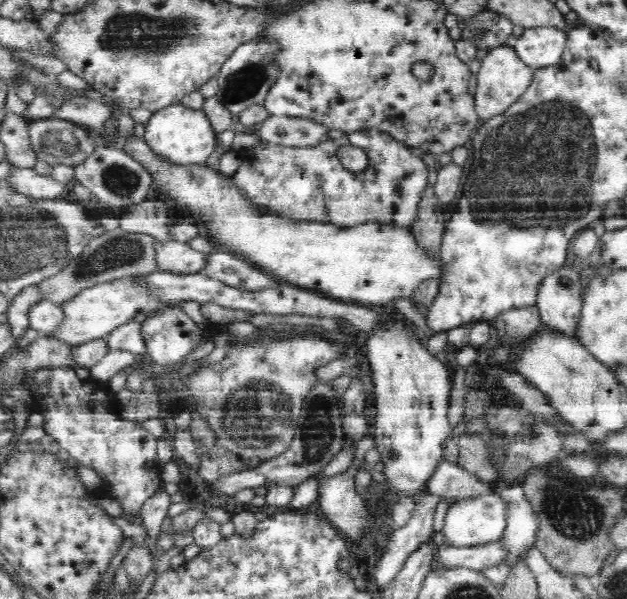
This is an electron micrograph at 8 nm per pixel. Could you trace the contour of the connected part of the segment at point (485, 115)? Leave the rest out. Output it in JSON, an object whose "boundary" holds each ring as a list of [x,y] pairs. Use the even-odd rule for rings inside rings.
{"boundary":[[[506,45],[493,48],[481,61],[481,64],[474,96],[478,121],[481,126],[484,126],[484,124],[490,124],[490,120],[494,120],[494,118],[498,118],[497,116],[510,110],[528,92],[528,88],[532,86],[535,72],[518,59],[516,51],[512,47]]]}

